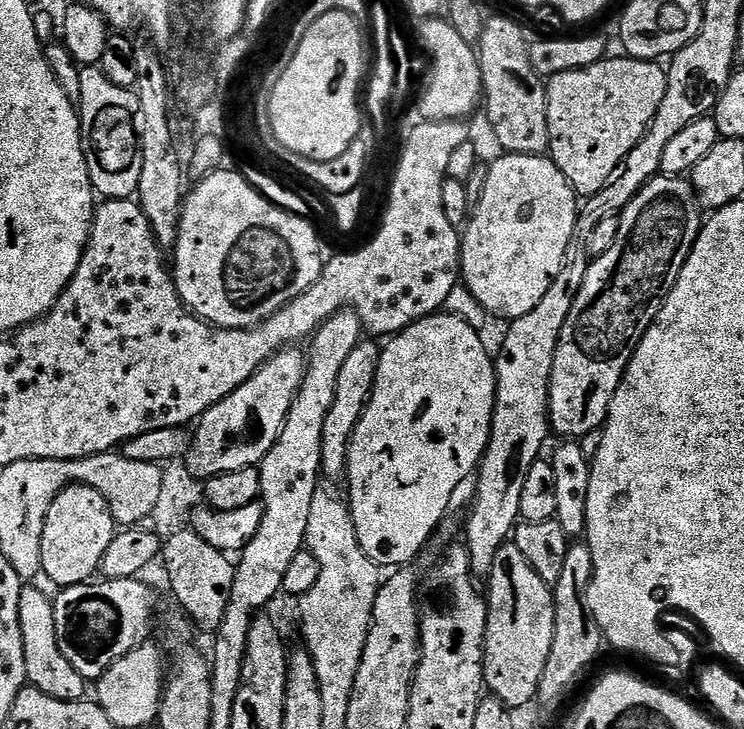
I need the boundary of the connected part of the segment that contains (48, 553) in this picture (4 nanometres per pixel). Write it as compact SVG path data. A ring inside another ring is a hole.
M69 484L67 488L61 490L58 498L50 506L46 514L46 522L42 530L42 562L40 567L43 575L49 576L54 583L60 584L61 589L69 588L75 584L87 584L100 572L100 563L110 546L110 542L115 540L118 525L116 519L112 517L112 508L89 484Z

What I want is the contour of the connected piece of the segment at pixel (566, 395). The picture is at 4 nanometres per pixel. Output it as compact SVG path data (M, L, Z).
M661 174L646 184L620 213L618 238L614 238L614 246L589 263L586 282L582 282L582 290L578 290L578 298L574 298L574 306L570 306L566 326L562 326L550 374L548 403L548 422L555 435L557 432L565 441L576 442L584 438L580 436L599 433L603 429L610 402L622 382L630 358L662 310L674 282L678 282L678 274L686 258L690 258L690 250L702 227L700 212L702 205L691 179Z

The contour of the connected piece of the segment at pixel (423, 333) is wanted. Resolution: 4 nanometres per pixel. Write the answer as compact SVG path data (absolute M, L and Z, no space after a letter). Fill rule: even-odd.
M447 314L427 316L410 326L406 326L381 347L376 381L372 387L372 396L368 399L362 418L348 442L348 467L346 469L346 481L348 480L346 499L352 511L354 530L357 531L358 542L361 543L362 550L381 569L396 570L401 566L411 565L408 563L427 546L428 539L434 536L441 522L449 515L448 507L451 506L452 499L455 498L456 491L460 488L460 483L467 476L469 479L480 467L480 460L484 457L484 451L490 438L495 401L496 366L494 357L488 354L485 347L482 346L477 328L470 326L462 318Z

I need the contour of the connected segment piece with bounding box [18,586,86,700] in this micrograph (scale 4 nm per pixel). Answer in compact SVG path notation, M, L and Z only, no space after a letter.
M24 586L20 590L18 602L18 618L22 622L22 650L26 654L26 674L28 684L37 688L42 694L59 700L83 700L85 699L86 682L66 662L62 650L58 646L58 634L54 626L54 600L51 595L47 596L36 586Z

